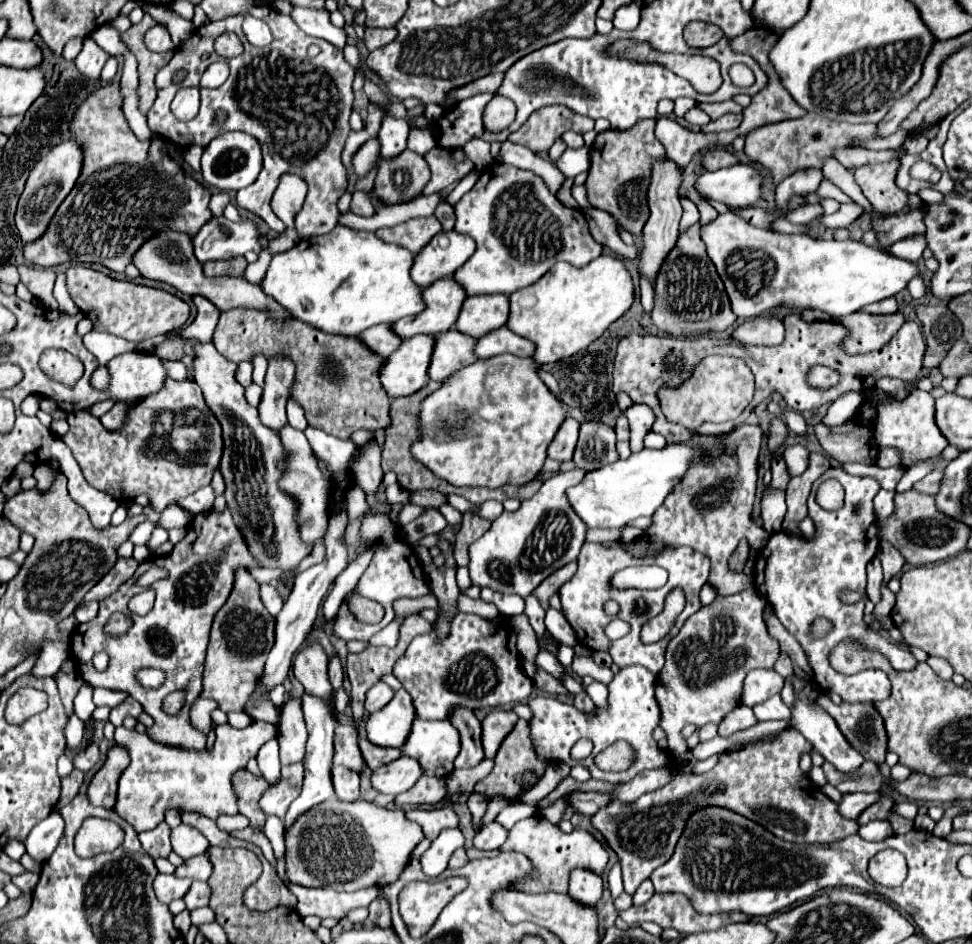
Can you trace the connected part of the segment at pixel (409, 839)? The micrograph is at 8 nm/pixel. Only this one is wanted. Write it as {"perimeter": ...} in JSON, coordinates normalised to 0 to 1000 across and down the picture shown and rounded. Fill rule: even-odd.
{"perimeter":[[[346,847],[346,852],[327,852],[319,856],[294,879],[294,928],[298,934],[317,939],[317,941],[346,941],[354,945],[364,945],[381,939],[397,939],[409,932],[414,922],[420,917],[424,900],[436,888],[430,873],[424,873],[416,867],[414,858],[397,858],[389,856],[377,847],[354,850]]]}

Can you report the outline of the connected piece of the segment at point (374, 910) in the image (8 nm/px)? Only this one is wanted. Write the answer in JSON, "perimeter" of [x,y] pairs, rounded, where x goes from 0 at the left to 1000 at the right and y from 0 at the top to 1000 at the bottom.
{"perimeter":[[[395,951],[385,953],[379,960],[379,974],[393,983],[401,983],[401,958]]]}

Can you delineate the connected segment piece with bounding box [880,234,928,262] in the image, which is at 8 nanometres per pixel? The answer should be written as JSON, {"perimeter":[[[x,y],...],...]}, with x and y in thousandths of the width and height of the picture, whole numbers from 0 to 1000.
{"perimeter":[[[944,248],[944,250],[938,250],[938,252],[930,252],[930,254],[924,254],[916,261],[905,261],[909,265],[914,265],[916,269],[922,269],[924,273],[932,273],[936,278],[942,278],[949,273],[949,267],[953,265],[955,261],[955,254],[953,254],[953,248]]]}

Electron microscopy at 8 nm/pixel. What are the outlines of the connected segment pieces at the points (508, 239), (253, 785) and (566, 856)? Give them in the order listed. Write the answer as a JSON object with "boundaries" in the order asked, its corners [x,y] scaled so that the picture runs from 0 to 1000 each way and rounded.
{"boundaries":[[[[506,174],[484,203],[475,208],[475,212],[467,218],[471,248],[486,250],[490,256],[490,267],[467,288],[467,297],[475,303],[479,314],[490,311],[527,311],[535,305],[541,305],[556,297],[572,278],[580,275],[593,284],[603,282],[607,275],[619,269],[619,261],[611,256],[605,246],[605,235],[597,222],[588,222],[578,218],[572,208],[564,201],[562,193],[549,182],[535,180],[523,174]]],[[[247,816],[239,822],[239,833],[245,843],[247,862],[251,862],[257,869],[257,875],[270,875],[274,869],[274,864],[267,860],[265,854],[272,835],[276,835],[274,831],[276,828],[272,826],[272,822],[263,822],[255,816]]],[[[549,864],[535,869],[523,881],[523,888],[521,888],[521,892],[514,900],[535,903],[547,913],[547,924],[543,928],[531,930],[531,934],[527,934],[527,941],[531,945],[539,945],[539,947],[562,947],[562,945],[584,947],[586,926],[588,926],[591,919],[607,922],[607,924],[619,928],[621,922],[623,922],[623,915],[626,915],[623,900],[603,879],[591,877],[588,883],[580,883],[572,873],[564,871],[562,867],[549,867]]]]}

